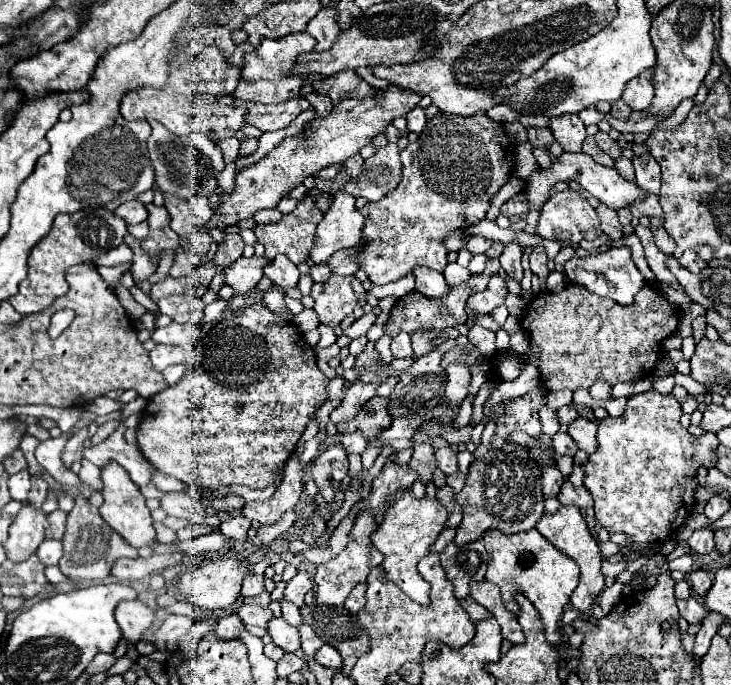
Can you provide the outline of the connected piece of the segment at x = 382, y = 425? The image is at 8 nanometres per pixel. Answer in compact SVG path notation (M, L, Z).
M373 397L369 399L357 413L355 419L347 421L347 423L339 423L337 429L339 433L353 433L353 431L361 431L365 439L377 437L381 431L389 429L391 425L391 417L387 413L387 399L385 397Z

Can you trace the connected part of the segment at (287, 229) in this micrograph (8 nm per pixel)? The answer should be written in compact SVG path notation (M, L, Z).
M305 195L289 215L281 217L281 221L257 225L255 235L265 247L265 257L275 259L275 255L283 253L293 263L307 261L321 217L323 213L315 207L315 201Z

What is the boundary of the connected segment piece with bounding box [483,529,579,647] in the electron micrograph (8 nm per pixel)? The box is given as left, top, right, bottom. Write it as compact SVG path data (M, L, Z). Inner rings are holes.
M491 529L483 535L483 543L491 555L485 579L501 587L503 601L511 613L519 613L515 595L523 593L539 611L541 621L545 625L547 641L553 647L559 647L563 643L561 617L563 617L565 605L569 603L571 593L579 583L577 563L571 561L561 551L557 551L537 529L515 533L515 535L505 535L505 533L499 533L497 529Z

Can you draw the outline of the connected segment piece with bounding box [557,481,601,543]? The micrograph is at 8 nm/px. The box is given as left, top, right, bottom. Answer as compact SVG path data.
M565 481L565 483L561 485L561 491L559 491L557 499L559 499L559 503L561 503L561 505L573 505L573 507L577 507L577 509L581 511L581 515L585 517L585 521L587 521L587 527L589 527L591 535L597 539L597 543L601 543L601 541L599 541L599 537L597 537L597 533L595 533L593 499L591 499L591 493L585 489L585 485L575 487L575 485L571 485L571 481Z

